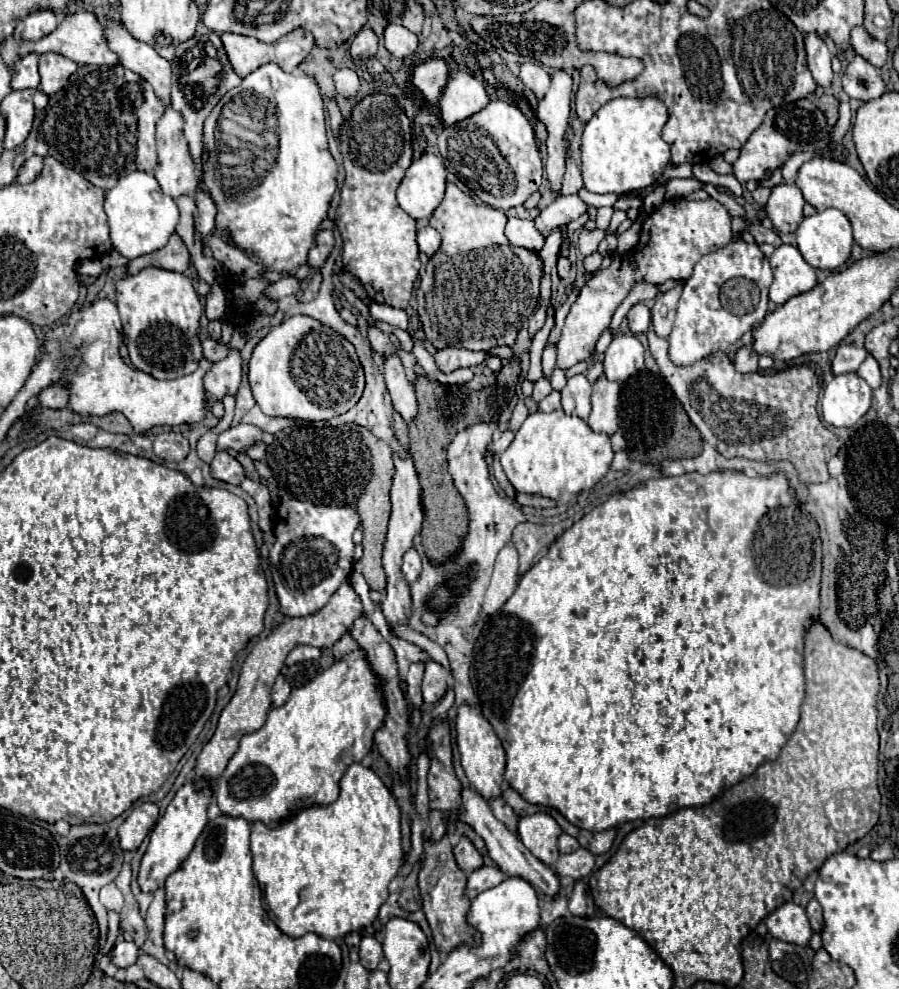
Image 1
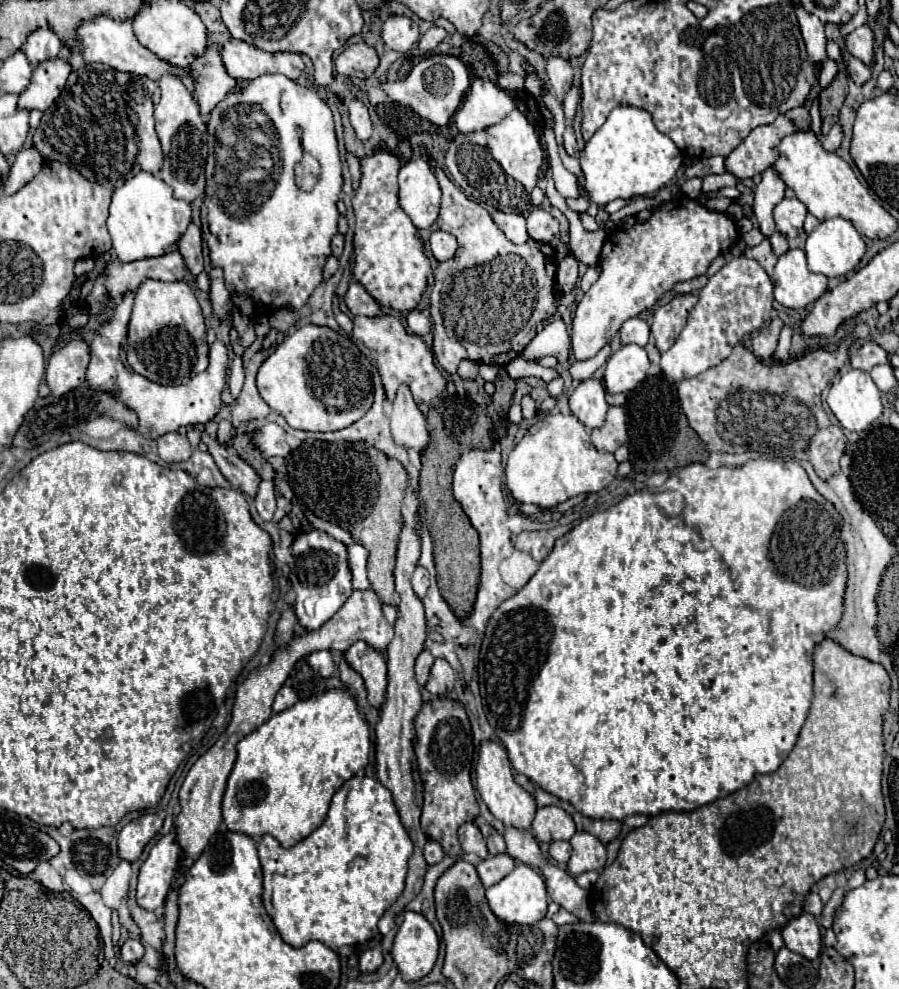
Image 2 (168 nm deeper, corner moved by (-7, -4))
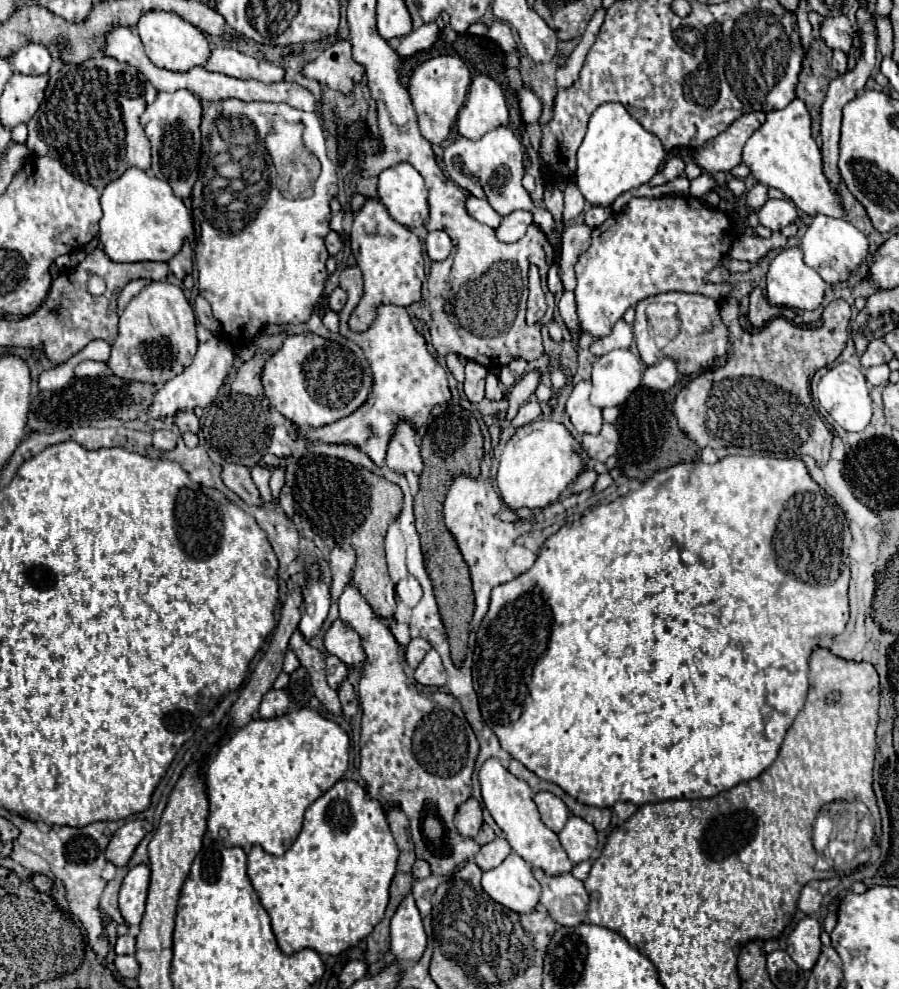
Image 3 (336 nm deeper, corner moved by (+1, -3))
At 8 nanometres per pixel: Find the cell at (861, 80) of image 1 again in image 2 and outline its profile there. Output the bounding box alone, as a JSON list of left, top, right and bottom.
[848,57,870,83]

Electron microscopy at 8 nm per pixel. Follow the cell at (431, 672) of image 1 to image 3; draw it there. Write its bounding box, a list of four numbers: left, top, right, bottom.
[414,650,446,686]

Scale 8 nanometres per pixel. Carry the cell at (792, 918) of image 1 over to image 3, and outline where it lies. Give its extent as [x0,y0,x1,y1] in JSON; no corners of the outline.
[786,916,822,970]

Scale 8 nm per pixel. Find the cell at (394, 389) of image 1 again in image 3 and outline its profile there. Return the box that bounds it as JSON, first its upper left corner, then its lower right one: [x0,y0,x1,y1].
[386,420,422,474]

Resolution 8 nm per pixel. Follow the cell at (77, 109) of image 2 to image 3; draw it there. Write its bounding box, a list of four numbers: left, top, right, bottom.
[28,56,151,190]

